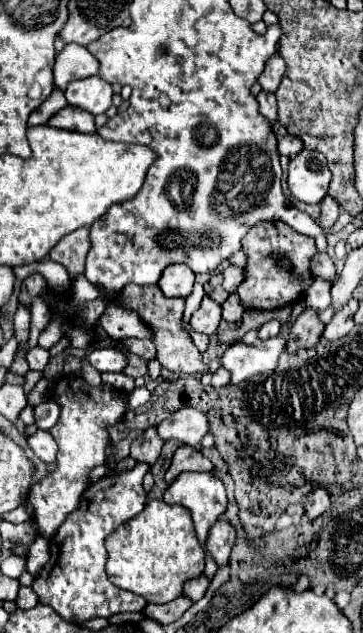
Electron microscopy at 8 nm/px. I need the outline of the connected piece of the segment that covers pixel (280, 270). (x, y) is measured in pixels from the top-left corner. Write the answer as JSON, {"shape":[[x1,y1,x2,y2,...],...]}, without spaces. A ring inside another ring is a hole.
{"shape":[[263,221,249,229,241,245,247,255,247,265,237,295,245,311,275,311,293,305,311,287,311,259,317,255,313,237,295,233,295,229,283,221],[281,259,285,259,285,263,281,263]]}

